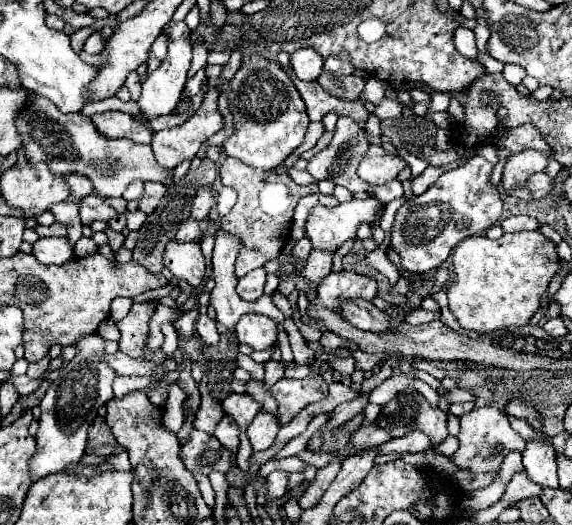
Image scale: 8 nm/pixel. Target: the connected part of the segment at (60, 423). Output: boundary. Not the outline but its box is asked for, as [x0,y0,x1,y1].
[30,333,116,479]

